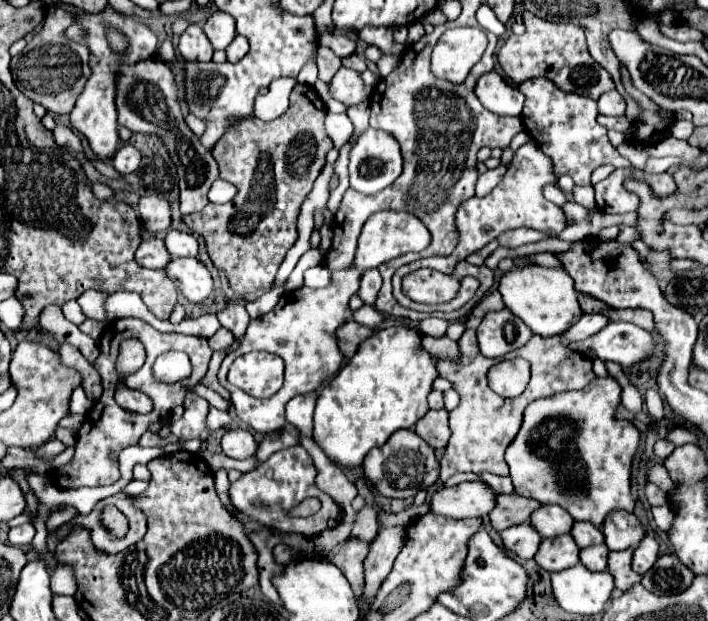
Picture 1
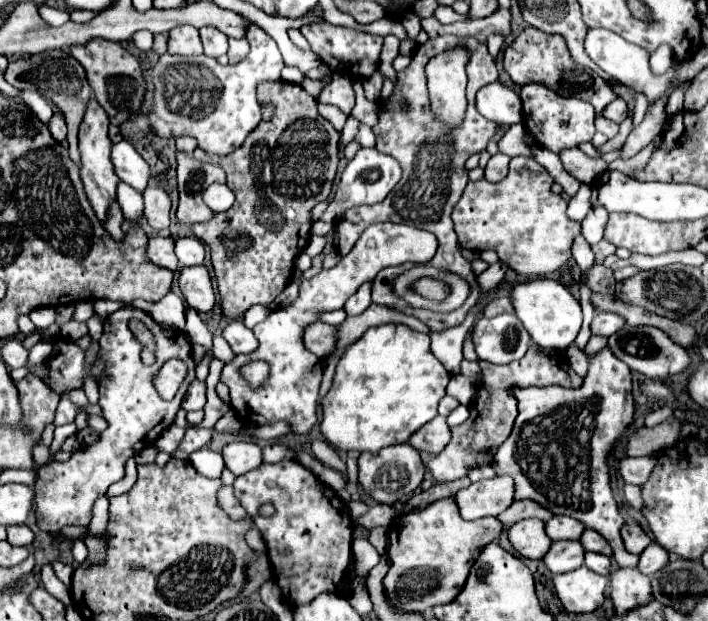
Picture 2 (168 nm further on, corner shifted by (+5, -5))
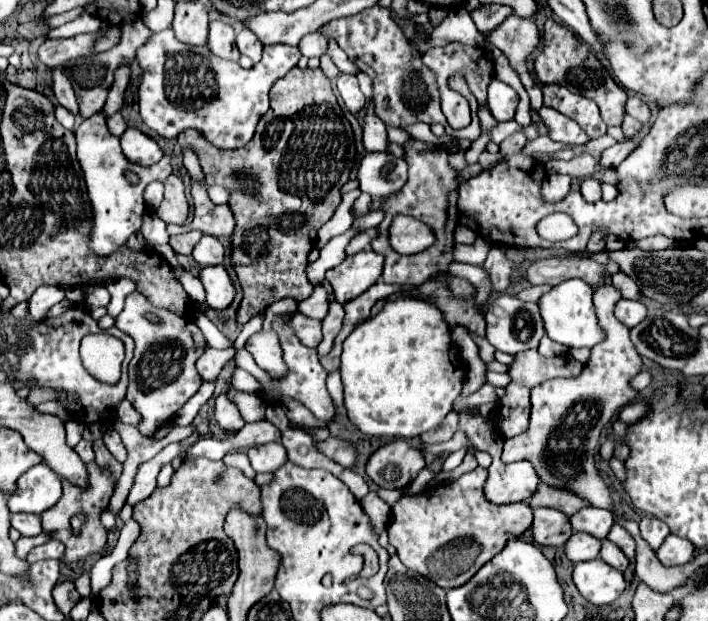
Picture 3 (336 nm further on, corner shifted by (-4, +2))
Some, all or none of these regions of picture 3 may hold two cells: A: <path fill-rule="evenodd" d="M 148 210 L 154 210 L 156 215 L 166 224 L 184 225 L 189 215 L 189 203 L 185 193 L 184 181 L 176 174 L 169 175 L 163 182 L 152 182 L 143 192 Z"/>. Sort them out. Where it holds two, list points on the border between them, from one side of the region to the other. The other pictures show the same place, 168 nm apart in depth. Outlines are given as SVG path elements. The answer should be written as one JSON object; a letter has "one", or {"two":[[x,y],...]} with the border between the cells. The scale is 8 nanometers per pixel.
{"A":{"two":[[162,182],[163,195],[160,203],[154,210]]}}

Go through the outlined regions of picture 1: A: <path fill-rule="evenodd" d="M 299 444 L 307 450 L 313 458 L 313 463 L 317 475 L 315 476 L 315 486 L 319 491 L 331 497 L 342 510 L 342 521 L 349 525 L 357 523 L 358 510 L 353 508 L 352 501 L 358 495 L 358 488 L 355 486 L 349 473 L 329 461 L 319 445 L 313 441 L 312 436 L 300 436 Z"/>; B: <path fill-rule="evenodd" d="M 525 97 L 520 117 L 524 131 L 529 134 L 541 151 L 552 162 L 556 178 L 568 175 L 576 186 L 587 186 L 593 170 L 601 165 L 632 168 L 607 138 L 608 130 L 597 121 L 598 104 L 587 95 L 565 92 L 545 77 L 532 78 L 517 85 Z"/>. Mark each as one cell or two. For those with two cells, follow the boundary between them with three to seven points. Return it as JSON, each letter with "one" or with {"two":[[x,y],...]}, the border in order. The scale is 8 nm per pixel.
{"A":"one","B":"one"}

